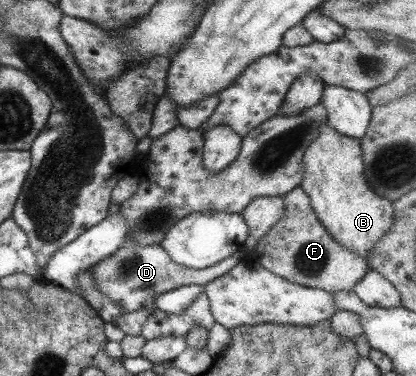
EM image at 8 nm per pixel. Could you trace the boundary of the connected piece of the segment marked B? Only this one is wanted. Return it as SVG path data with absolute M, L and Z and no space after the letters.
M322 124L316 137L304 148L301 160L303 174L299 187L306 193L318 223L338 245L367 262L375 241L390 231L394 210L393 201L378 197L366 184L359 140L340 135Z

